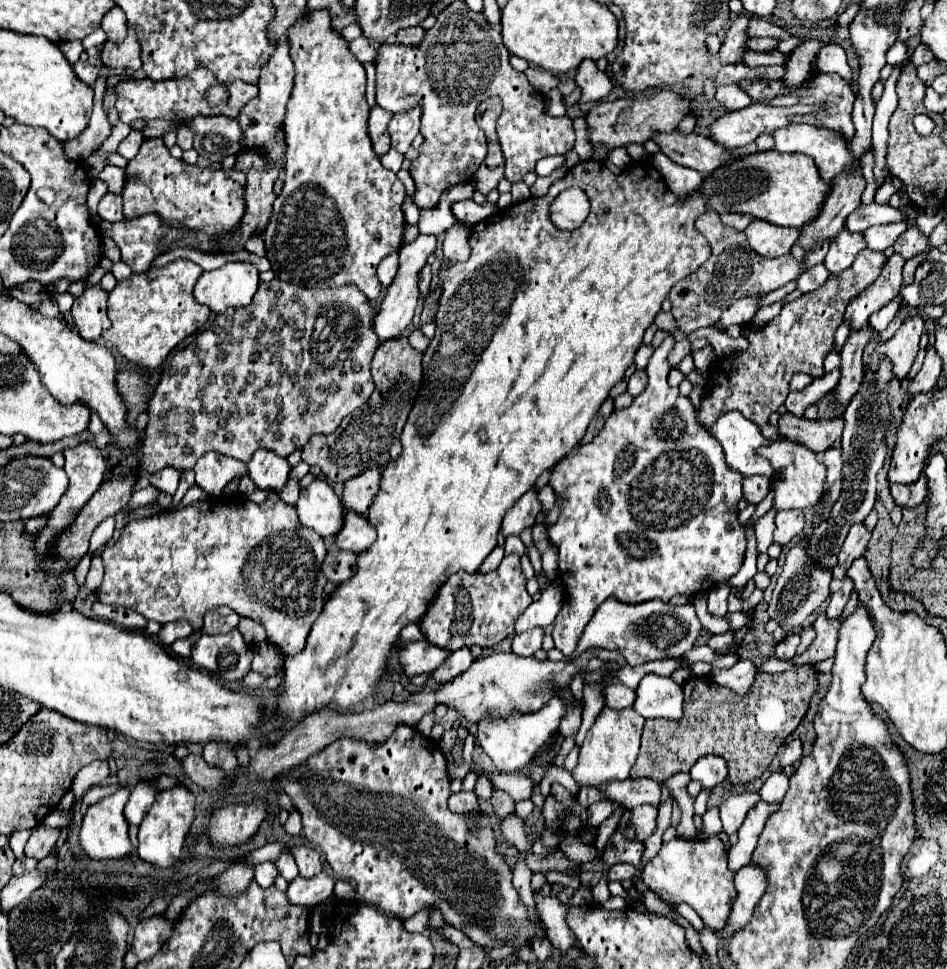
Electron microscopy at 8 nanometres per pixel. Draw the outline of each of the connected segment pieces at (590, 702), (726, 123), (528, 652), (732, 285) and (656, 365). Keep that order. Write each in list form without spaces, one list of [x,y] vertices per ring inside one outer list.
[[[600,682],[584,688],[584,712],[582,712],[582,723],[575,738],[576,745],[579,747],[585,740],[588,730],[593,726],[596,716],[604,708],[604,700],[598,698],[598,692],[600,692],[598,686]]]
[[[750,104],[742,110],[718,118],[710,128],[712,130],[710,138],[732,150],[736,146],[746,146],[754,142],[760,134],[774,134],[774,130],[786,128],[790,124],[790,118],[796,114],[818,112],[820,108],[822,106],[804,106],[804,104],[790,108]]]
[[[532,628],[528,632],[516,634],[512,640],[512,652],[518,656],[534,656],[534,652],[542,648],[542,638],[544,638],[542,628]]]
[[[706,212],[704,216],[700,216],[696,220],[696,228],[710,242],[712,256],[704,262],[704,266],[700,266],[688,278],[680,280],[670,290],[670,296],[668,296],[672,302],[672,316],[676,318],[678,328],[684,334],[690,334],[704,326],[714,326],[714,322],[718,322],[720,314],[724,310],[728,310],[728,306],[738,298],[754,296],[754,294],[768,294],[768,292],[784,286],[790,280],[798,280],[798,276],[802,272],[824,262],[826,246],[830,246],[830,240],[818,242],[818,246],[814,246],[814,250],[810,250],[810,254],[804,254],[802,262],[794,260],[792,254],[784,254],[780,258],[762,258],[760,254],[754,254],[754,250],[750,250],[744,232],[724,226],[716,212]]]
[[[668,334],[668,338],[662,342],[660,348],[654,350],[654,354],[648,362],[646,370],[648,370],[650,380],[648,380],[646,390],[634,398],[632,406],[628,406],[624,410],[614,410],[610,414],[610,418],[606,420],[604,428],[598,432],[598,436],[592,442],[578,446],[576,452],[566,456],[562,462],[558,462],[550,474],[548,484],[552,486],[556,498],[560,500],[560,516],[558,516],[556,524],[552,524],[548,528],[548,538],[558,548],[558,570],[560,570],[560,580],[566,590],[562,610],[554,620],[552,638],[554,638],[554,648],[558,648],[566,658],[574,652],[574,648],[582,636],[582,630],[586,628],[586,624],[590,622],[590,618],[594,616],[594,612],[602,604],[602,600],[614,596],[616,600],[622,600],[626,604],[640,604],[640,602],[648,602],[654,598],[658,598],[662,602],[670,602],[670,598],[676,594],[706,592],[714,584],[732,578],[742,566],[742,558],[746,552],[746,536],[744,536],[744,528],[738,524],[738,518],[736,518],[738,500],[742,498],[742,476],[726,466],[726,462],[722,458],[722,446],[718,446],[718,440],[696,422],[696,408],[692,406],[692,402],[688,398],[680,396],[678,388],[668,386],[666,380],[668,380],[668,372],[672,370],[672,366],[666,362],[666,358],[668,358],[672,346],[674,346],[674,338]]]

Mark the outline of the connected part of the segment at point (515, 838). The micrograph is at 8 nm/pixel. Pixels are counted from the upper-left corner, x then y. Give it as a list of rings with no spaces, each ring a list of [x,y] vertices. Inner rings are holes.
[[[516,814],[508,816],[506,820],[500,822],[500,830],[506,836],[508,842],[512,842],[520,852],[524,854],[532,854],[532,842],[528,840],[526,832],[524,832],[524,822],[522,818],[518,818]]]

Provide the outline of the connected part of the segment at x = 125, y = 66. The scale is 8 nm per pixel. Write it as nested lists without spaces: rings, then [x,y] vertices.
[[[128,24],[128,36],[126,42],[122,42],[122,46],[110,46],[110,42],[104,42],[104,50],[102,50],[102,62],[118,72],[126,70],[138,70],[142,66],[140,60],[140,46],[138,46],[138,38],[134,34],[134,28]]]

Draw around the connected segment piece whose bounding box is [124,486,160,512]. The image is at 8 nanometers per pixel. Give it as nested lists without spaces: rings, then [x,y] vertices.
[[[146,486],[146,488],[140,488],[140,490],[136,490],[134,494],[132,494],[132,500],[126,504],[126,508],[124,510],[136,510],[138,506],[148,506],[156,496],[158,496],[160,492],[156,490],[156,488],[152,488],[152,486]]]

